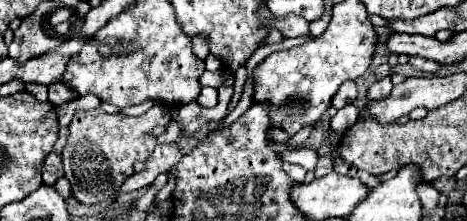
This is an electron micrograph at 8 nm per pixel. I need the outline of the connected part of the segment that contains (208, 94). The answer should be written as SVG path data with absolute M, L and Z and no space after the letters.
M204 86L202 92L200 92L200 98L198 98L196 102L198 102L200 106L204 106L204 108L212 108L212 106L216 106L216 90Z

